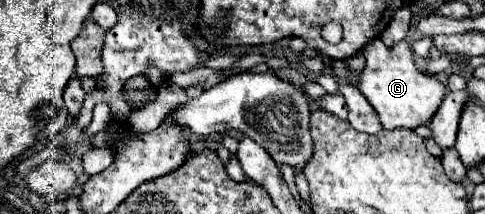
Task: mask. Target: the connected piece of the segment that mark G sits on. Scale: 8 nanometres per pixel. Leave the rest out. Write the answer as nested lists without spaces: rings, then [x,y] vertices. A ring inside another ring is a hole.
[[[380,38],[372,40],[366,48],[366,66],[358,76],[356,88],[368,98],[370,106],[380,116],[384,128],[416,128],[420,124],[428,124],[432,114],[436,114],[442,96],[444,84],[432,76],[422,74],[414,66],[414,54],[406,40],[400,40],[394,46],[386,46]]]

